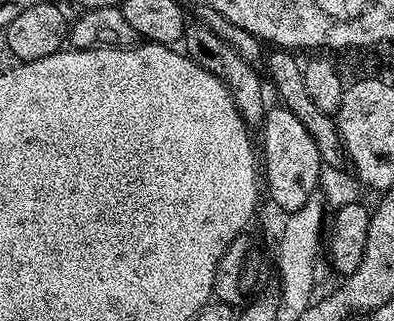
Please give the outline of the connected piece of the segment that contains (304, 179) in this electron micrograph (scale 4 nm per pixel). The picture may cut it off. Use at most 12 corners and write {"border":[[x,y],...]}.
{"border":[[284,107],[263,114],[265,189],[284,214],[308,202],[325,169]]}

